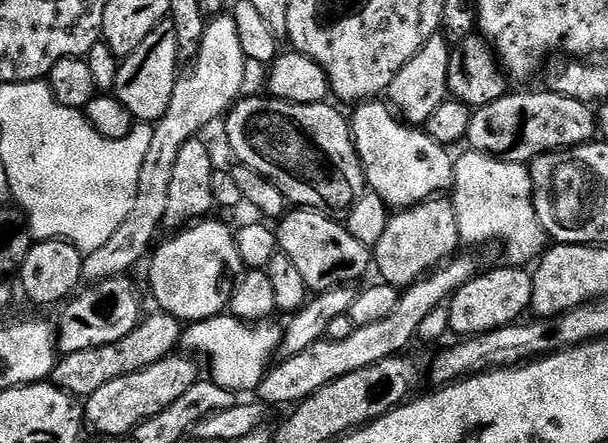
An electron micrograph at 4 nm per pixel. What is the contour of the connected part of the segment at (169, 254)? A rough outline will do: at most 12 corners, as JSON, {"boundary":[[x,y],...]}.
{"boundary":[[214,217],[150,259],[161,310],[183,324],[223,314],[235,232]]}

